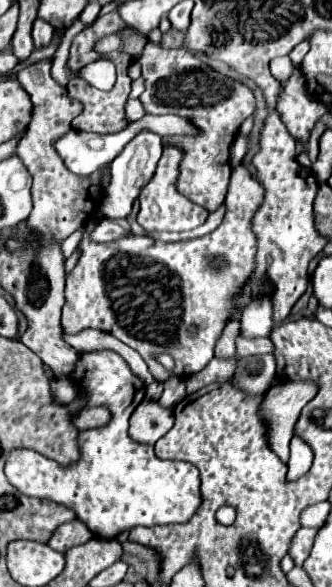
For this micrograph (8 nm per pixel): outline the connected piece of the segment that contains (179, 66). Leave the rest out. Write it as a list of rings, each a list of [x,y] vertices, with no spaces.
[[[149,41],[139,63],[145,77],[145,93],[139,99],[145,105],[145,111],[151,115],[183,115],[201,129],[199,137],[165,137],[163,141],[175,141],[175,145],[185,151],[177,189],[191,201],[203,205],[207,211],[215,211],[225,201],[229,187],[229,145],[241,123],[255,111],[253,89],[213,71],[189,49],[163,49],[161,45]]]

